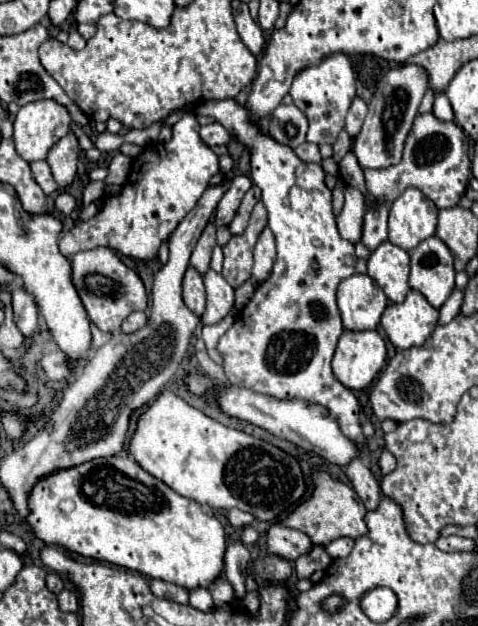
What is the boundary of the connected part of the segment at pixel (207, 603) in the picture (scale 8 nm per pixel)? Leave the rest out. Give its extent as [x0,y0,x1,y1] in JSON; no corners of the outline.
[189,586,213,610]

